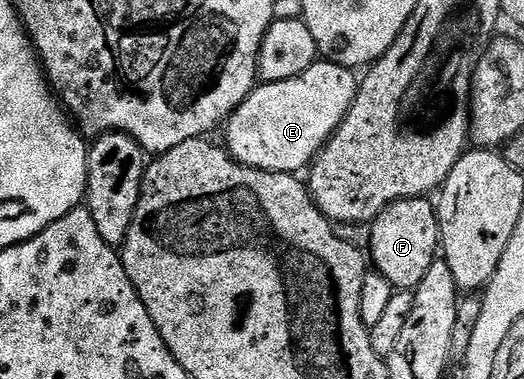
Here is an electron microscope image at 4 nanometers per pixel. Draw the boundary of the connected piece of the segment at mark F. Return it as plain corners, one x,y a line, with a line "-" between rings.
428,198
415,200
395,200
378,213
371,221
370,242
367,251
370,253
370,264
382,278
396,290
414,290
426,278
426,270
438,259
440,248
440,221
436,219
433,201

